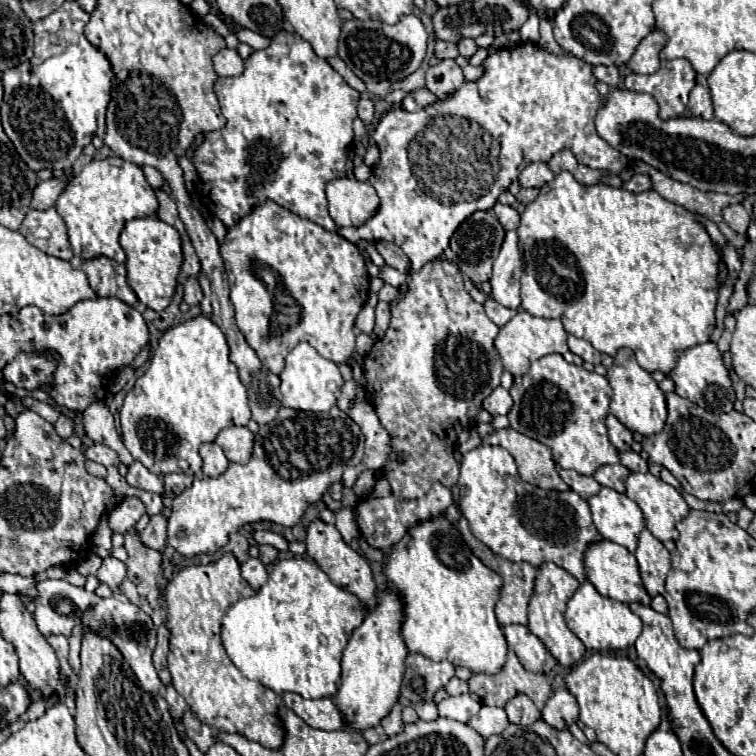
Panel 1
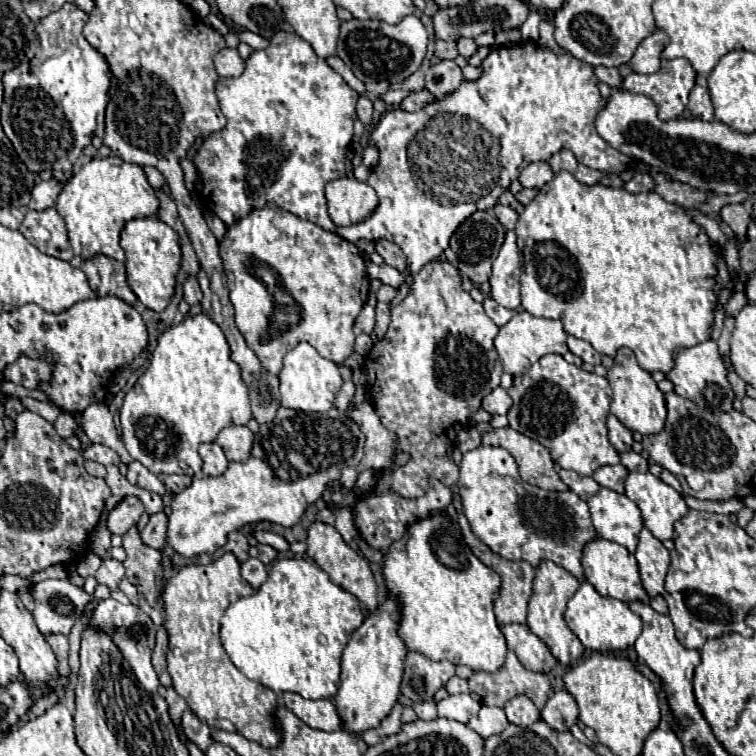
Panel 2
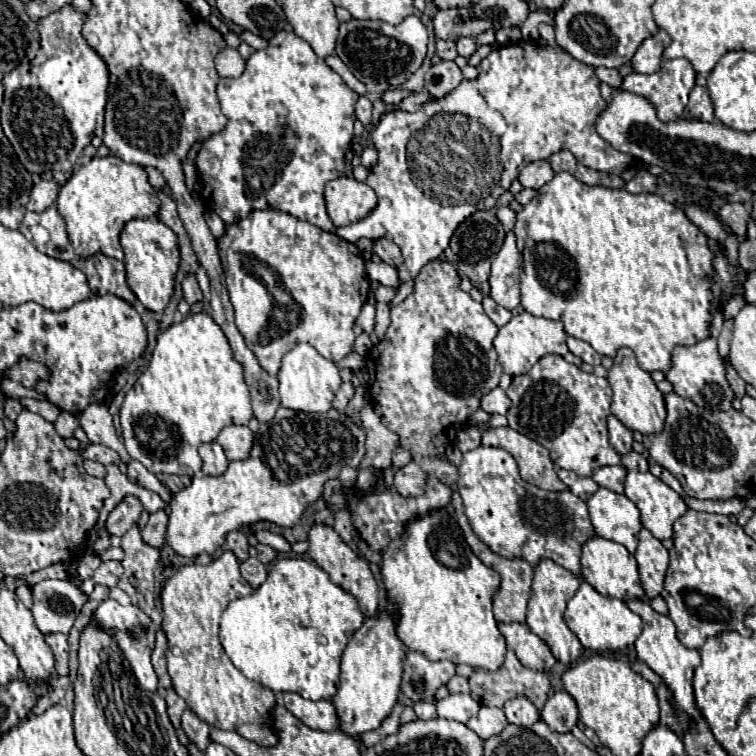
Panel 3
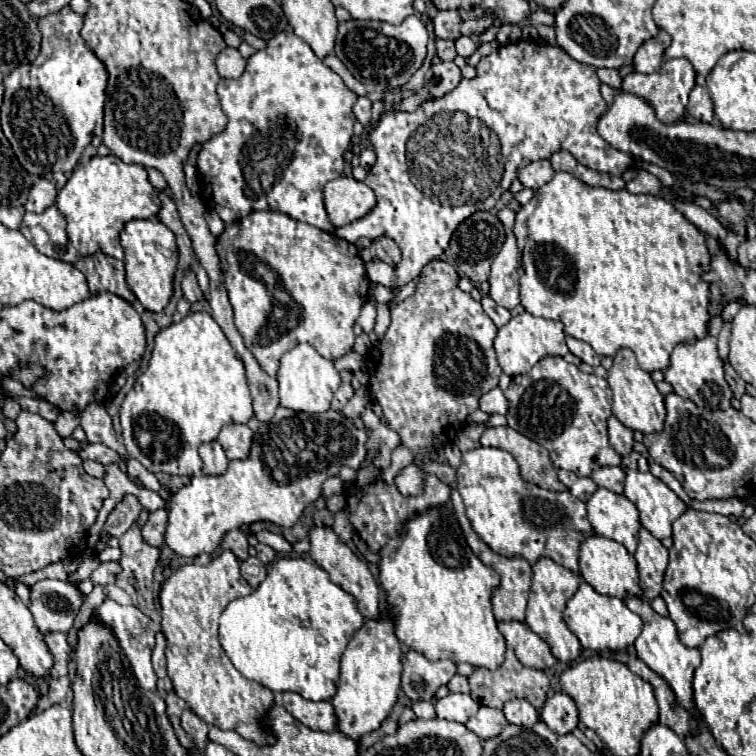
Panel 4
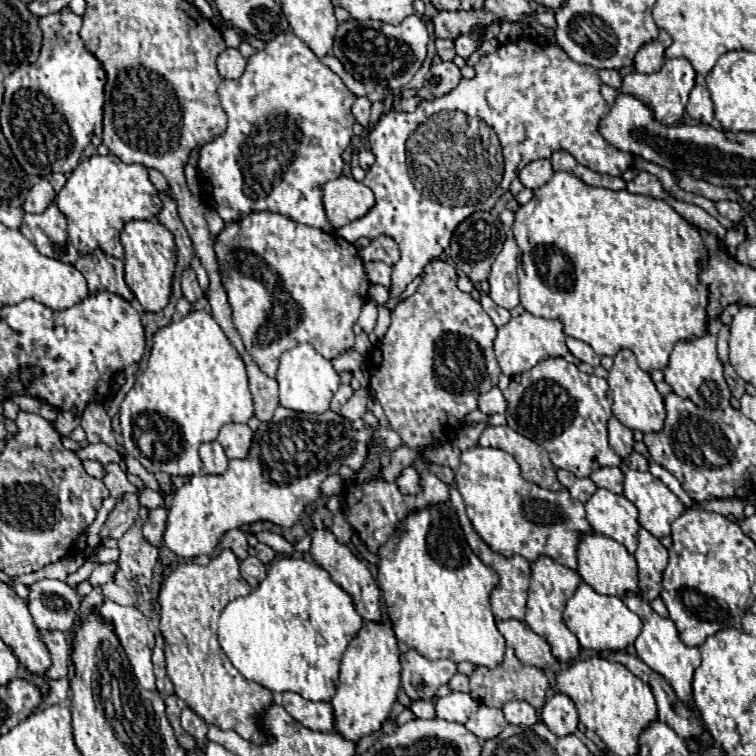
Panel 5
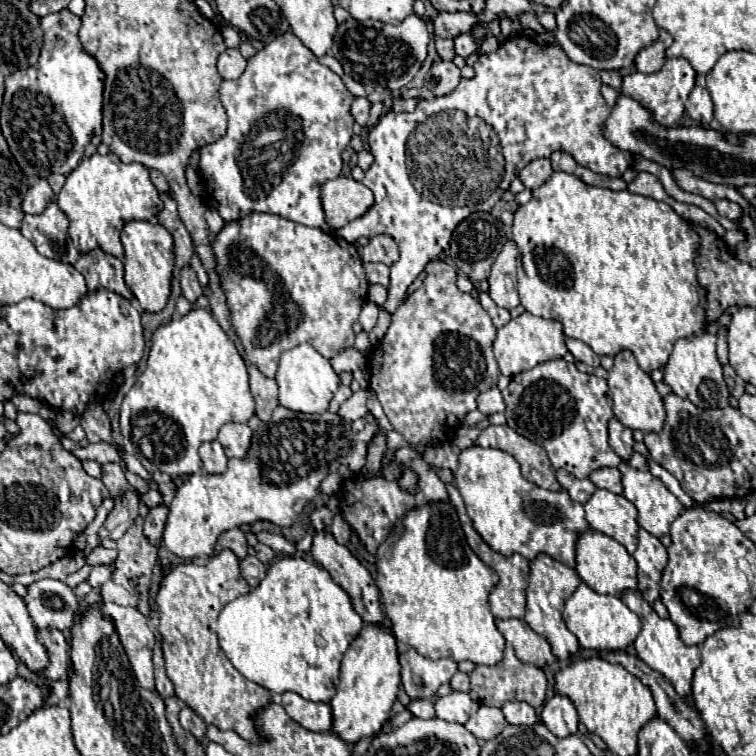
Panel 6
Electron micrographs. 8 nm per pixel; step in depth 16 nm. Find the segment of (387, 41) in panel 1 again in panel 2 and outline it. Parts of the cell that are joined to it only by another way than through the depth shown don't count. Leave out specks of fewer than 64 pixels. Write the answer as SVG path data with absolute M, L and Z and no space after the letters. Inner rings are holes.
M414 14L406 16L396 26L390 26L386 22L352 18L348 22L342 22L340 26L336 54L364 84L382 82L382 80L390 84L400 84L420 68L426 56L426 42L428 42L428 32L420 22L420 18Z

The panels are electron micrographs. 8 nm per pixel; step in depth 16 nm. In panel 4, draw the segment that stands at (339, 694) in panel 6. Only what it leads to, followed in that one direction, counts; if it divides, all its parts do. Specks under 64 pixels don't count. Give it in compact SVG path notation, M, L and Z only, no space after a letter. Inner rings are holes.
M390 618L366 620L364 626L350 640L342 656L340 684L336 696L332 698L338 732L342 732L350 740L360 740L364 734L370 734L382 726L392 706L396 704L396 696L400 690L402 674L400 658L402 658L400 642L394 634Z

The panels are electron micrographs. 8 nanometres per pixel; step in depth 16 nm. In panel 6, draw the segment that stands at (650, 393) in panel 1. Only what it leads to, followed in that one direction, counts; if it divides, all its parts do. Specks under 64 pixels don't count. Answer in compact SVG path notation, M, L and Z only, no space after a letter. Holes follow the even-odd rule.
M622 350L614 356L614 366L608 372L608 388L614 398L614 416L630 430L642 430L642 432L660 432L666 412L662 406L662 398L654 388L652 378L636 364L636 358L632 352Z

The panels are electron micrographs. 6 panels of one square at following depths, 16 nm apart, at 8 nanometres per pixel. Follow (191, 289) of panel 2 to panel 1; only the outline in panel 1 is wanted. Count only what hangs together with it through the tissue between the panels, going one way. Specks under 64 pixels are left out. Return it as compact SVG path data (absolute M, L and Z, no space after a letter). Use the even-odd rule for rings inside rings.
M188 278L186 284L184 284L184 302L186 304L200 304L202 300L202 290L200 290L200 284L196 278Z

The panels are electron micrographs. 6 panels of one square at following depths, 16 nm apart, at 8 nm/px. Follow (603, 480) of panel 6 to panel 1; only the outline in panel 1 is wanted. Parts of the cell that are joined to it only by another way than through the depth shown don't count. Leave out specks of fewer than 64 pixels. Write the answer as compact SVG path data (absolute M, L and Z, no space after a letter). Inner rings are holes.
M612 464L612 466L600 466L594 472L594 480L606 488L612 488L616 492L624 492L624 482L628 478L630 470L622 464Z

